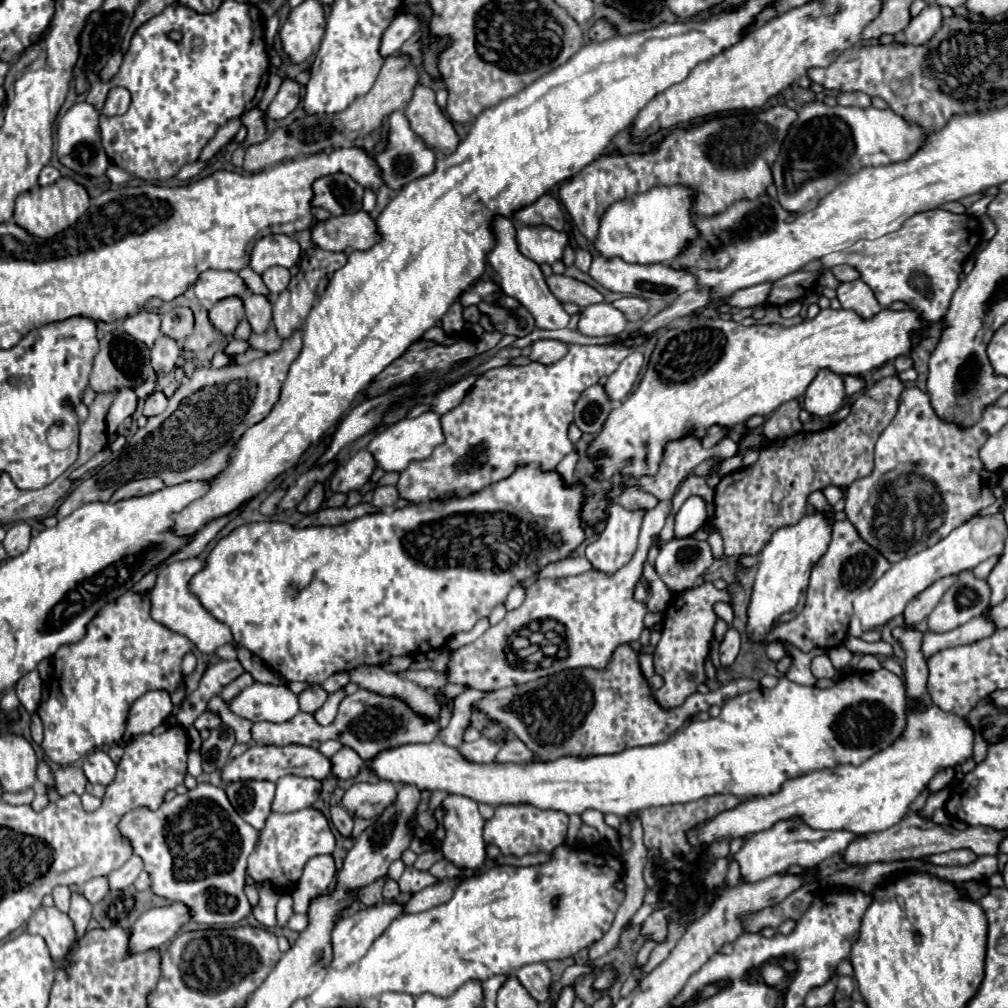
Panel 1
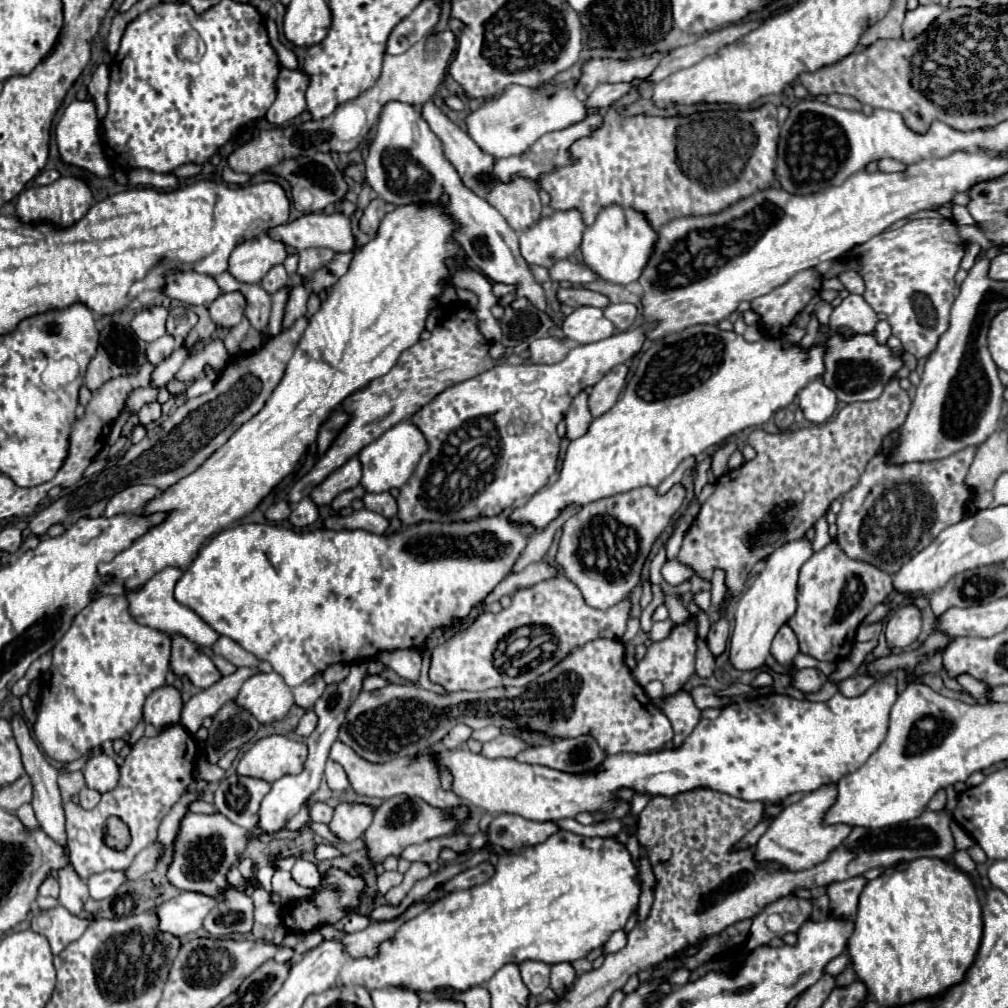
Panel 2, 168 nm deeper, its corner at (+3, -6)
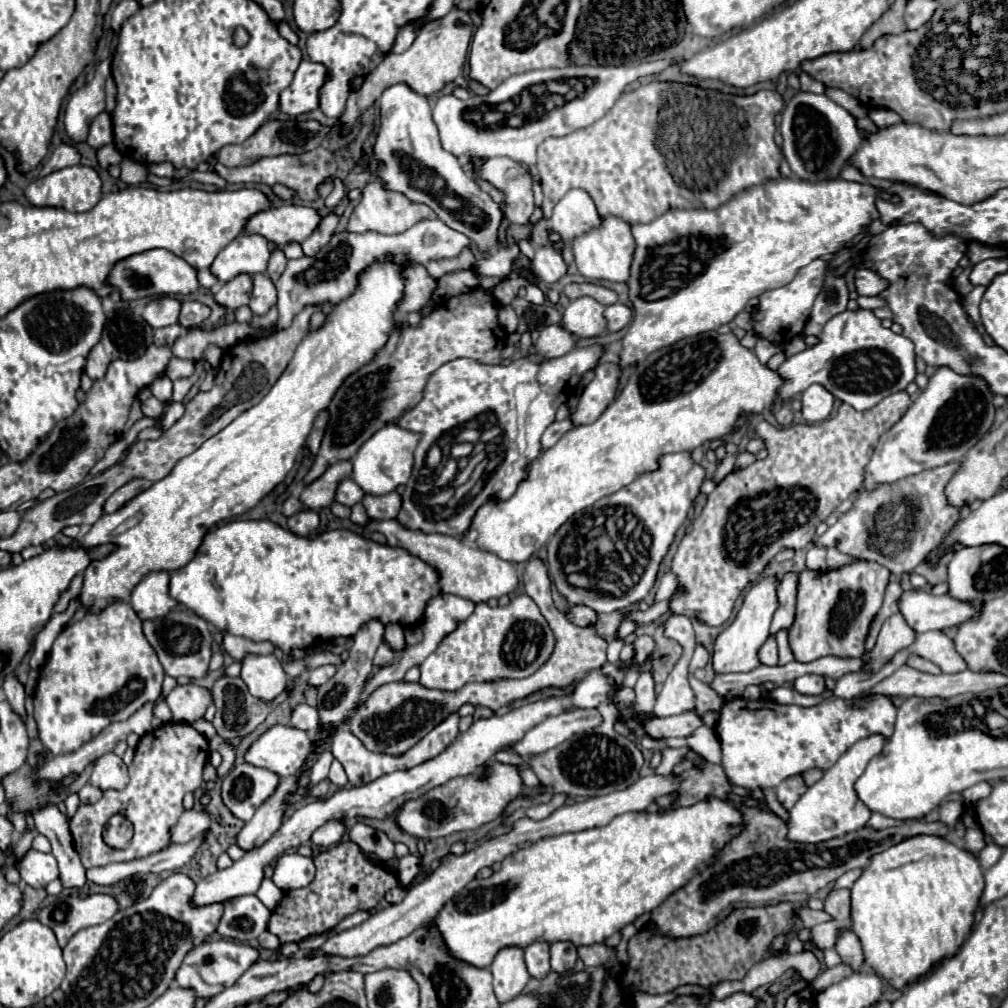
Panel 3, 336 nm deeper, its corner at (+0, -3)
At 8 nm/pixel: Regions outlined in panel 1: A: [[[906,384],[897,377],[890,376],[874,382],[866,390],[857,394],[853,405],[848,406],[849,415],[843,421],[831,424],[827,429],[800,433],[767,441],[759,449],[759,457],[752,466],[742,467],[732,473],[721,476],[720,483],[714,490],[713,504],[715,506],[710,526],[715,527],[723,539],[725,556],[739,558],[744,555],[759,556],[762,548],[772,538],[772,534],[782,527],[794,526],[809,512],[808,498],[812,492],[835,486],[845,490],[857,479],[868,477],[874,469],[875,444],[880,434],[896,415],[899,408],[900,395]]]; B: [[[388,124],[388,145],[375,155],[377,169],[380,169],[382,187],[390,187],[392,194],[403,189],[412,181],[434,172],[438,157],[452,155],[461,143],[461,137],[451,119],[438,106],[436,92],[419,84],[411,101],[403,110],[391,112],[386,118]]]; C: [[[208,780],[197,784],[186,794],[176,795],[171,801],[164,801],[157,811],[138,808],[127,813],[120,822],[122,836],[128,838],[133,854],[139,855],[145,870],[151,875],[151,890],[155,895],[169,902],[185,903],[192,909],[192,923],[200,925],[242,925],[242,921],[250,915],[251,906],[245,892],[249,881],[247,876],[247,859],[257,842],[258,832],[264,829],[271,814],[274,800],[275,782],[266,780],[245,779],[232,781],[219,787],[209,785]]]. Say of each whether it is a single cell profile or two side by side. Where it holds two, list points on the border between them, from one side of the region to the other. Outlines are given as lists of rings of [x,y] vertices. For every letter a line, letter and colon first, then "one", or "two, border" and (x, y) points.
A: one
B: two, border (404, 110), (410, 126), (437, 152), (438, 156)
C: two, border (223, 785), (222, 788), (229, 804), (257, 832)

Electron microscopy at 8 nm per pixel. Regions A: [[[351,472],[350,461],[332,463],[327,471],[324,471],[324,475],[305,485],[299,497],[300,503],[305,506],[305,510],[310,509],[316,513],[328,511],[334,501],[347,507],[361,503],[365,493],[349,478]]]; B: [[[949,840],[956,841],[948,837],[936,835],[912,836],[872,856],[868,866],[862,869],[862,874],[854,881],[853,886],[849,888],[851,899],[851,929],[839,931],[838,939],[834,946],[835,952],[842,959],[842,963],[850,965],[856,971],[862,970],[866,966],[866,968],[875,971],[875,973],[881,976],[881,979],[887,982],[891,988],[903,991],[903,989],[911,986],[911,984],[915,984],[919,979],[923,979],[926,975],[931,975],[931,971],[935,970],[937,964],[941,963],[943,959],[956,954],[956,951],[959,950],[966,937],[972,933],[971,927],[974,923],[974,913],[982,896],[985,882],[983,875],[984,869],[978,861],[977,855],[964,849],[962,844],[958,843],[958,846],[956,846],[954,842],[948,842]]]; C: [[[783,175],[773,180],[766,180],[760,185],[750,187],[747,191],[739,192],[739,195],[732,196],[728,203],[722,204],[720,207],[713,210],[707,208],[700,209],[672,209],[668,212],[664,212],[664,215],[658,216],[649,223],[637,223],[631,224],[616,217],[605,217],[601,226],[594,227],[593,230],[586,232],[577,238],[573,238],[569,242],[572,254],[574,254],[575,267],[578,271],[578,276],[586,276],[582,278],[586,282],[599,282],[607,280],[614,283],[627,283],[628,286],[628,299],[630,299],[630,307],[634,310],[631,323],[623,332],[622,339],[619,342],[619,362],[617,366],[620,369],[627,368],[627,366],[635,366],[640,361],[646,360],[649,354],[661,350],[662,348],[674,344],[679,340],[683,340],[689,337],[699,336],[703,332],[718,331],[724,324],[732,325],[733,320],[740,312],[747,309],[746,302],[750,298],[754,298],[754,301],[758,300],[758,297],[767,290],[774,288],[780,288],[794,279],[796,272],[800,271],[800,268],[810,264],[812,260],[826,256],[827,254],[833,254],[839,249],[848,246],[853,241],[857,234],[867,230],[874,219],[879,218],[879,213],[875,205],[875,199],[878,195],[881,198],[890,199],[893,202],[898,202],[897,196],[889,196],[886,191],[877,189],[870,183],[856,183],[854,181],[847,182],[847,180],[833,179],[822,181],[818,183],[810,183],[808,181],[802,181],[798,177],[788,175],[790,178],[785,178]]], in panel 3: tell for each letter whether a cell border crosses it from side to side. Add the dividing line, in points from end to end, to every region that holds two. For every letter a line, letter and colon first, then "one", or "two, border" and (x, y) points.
A: two, border (348, 478), (345, 477), (337, 485), (334, 494), (335, 500)
B: two, border (850, 929), (861, 943), (865, 965)
C: two, border (631, 225), (630, 231), (634, 240), (634, 247), (631, 253), (627, 282)

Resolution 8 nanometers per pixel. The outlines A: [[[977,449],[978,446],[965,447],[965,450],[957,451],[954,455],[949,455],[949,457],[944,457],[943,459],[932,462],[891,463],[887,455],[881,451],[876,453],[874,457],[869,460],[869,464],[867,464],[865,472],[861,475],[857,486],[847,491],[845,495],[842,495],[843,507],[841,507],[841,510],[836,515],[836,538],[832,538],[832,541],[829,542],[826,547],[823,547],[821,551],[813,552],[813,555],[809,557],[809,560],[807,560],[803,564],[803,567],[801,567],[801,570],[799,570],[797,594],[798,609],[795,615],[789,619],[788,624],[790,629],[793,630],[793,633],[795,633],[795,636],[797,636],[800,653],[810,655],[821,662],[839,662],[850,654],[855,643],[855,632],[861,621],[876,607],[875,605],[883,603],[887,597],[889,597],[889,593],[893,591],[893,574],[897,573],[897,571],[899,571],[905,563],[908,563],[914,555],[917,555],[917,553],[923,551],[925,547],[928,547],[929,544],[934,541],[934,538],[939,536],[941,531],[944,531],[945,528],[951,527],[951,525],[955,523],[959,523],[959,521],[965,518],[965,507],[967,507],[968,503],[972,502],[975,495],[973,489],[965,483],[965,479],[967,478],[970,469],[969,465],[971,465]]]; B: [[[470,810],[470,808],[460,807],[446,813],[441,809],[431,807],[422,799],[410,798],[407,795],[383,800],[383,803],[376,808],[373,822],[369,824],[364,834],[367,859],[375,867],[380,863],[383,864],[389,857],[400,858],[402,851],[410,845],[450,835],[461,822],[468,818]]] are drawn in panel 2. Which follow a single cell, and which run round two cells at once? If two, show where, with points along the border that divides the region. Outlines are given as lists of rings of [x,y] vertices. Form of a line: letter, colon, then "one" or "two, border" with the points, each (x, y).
A: two, border (836, 538), (837, 545), (851, 558), (868, 562), (892, 575)
B: one

